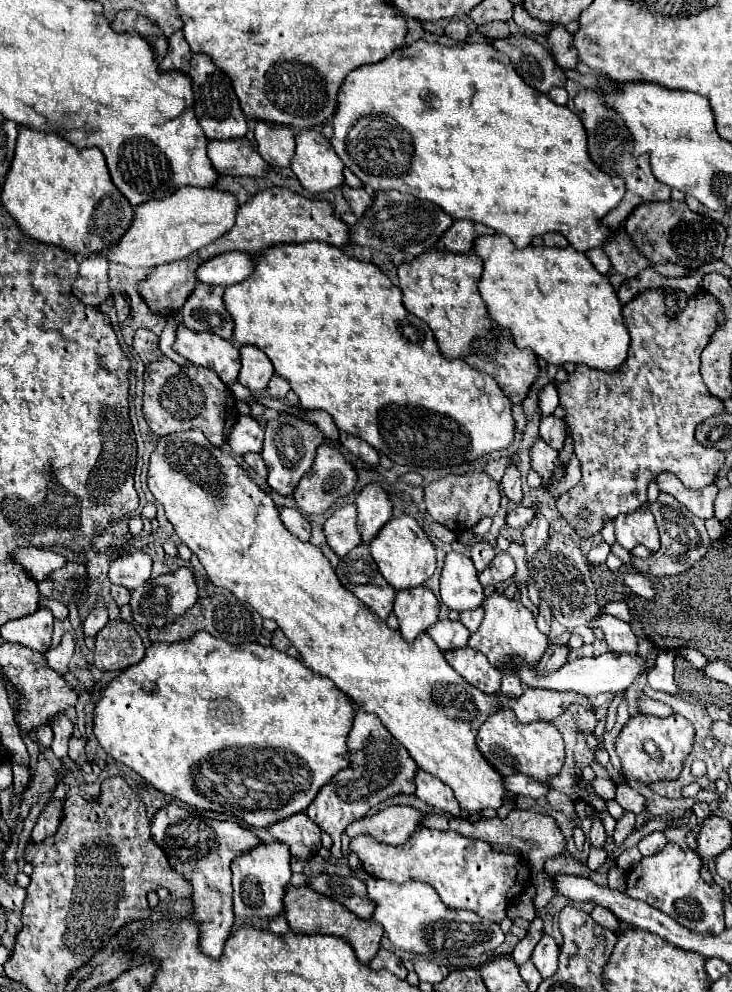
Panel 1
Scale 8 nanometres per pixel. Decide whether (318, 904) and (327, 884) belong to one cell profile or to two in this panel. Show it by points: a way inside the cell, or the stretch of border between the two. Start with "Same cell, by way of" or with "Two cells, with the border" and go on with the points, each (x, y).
Two cells, with the border (306, 884), (312, 887), (318, 894), (329, 896), (331, 899), (338, 901), (341, 905), (347, 907), (349, 911), (357, 915), (357, 917), (372, 920)

